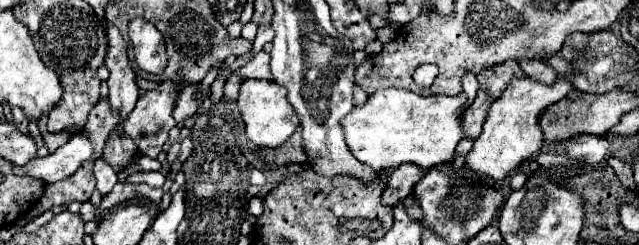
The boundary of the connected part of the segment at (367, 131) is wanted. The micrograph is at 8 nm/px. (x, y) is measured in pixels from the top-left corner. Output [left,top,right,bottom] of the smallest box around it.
[340,88,464,170]

